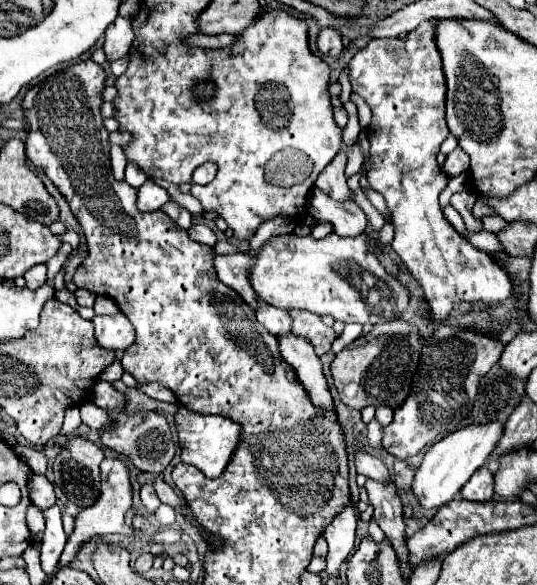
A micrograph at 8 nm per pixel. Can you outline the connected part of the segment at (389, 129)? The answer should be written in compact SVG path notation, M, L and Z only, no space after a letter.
M435 20L421 22L405 38L373 38L347 64L349 82L371 108L373 120L367 128L371 142L371 168L367 182L387 200L395 224L393 250L423 286L433 318L443 320L455 302L483 300L503 302L511 294L511 282L495 260L467 244L443 216L439 194L447 178L439 174L435 156L447 138L445 124L445 80L435 48Z

